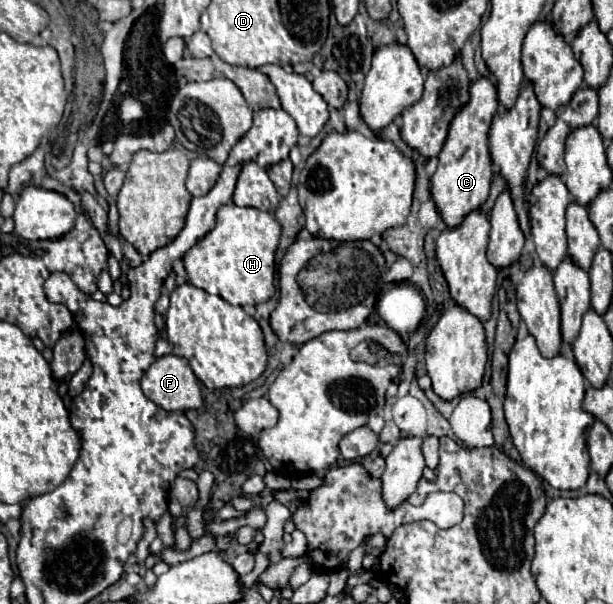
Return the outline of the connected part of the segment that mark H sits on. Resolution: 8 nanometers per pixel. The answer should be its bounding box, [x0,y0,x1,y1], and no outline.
[183,204,281,306]

